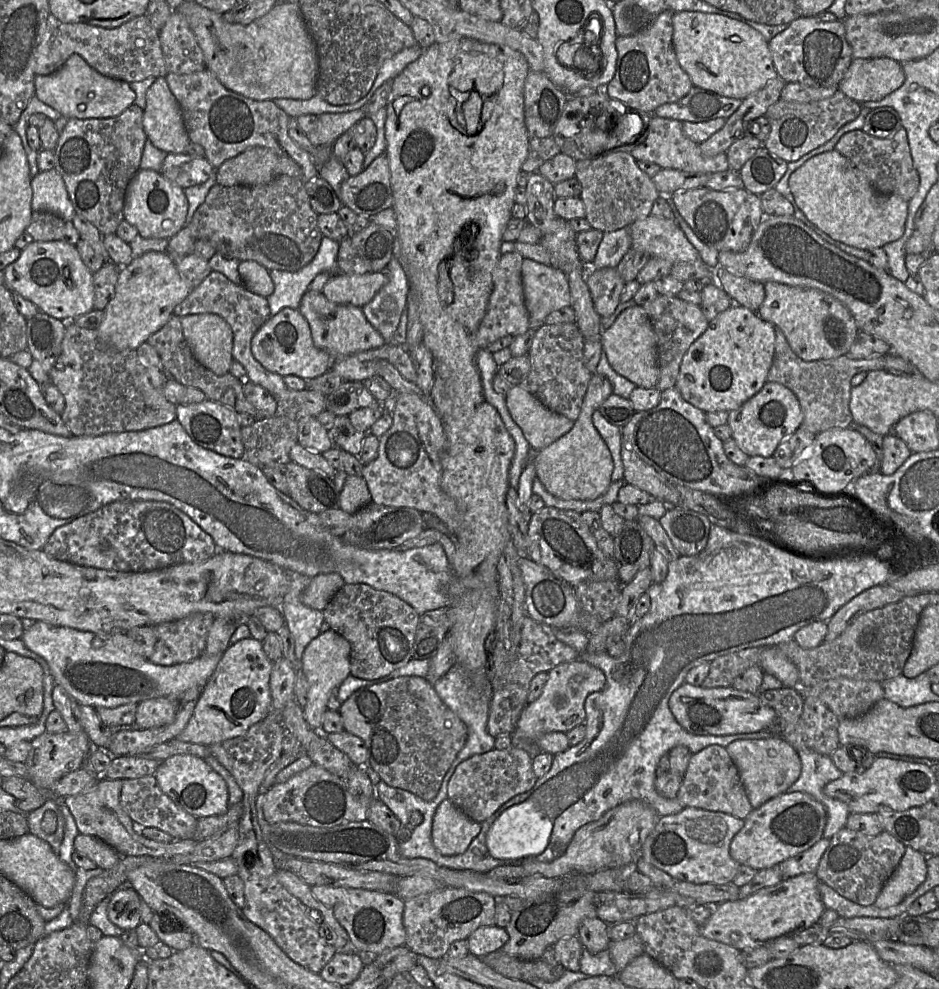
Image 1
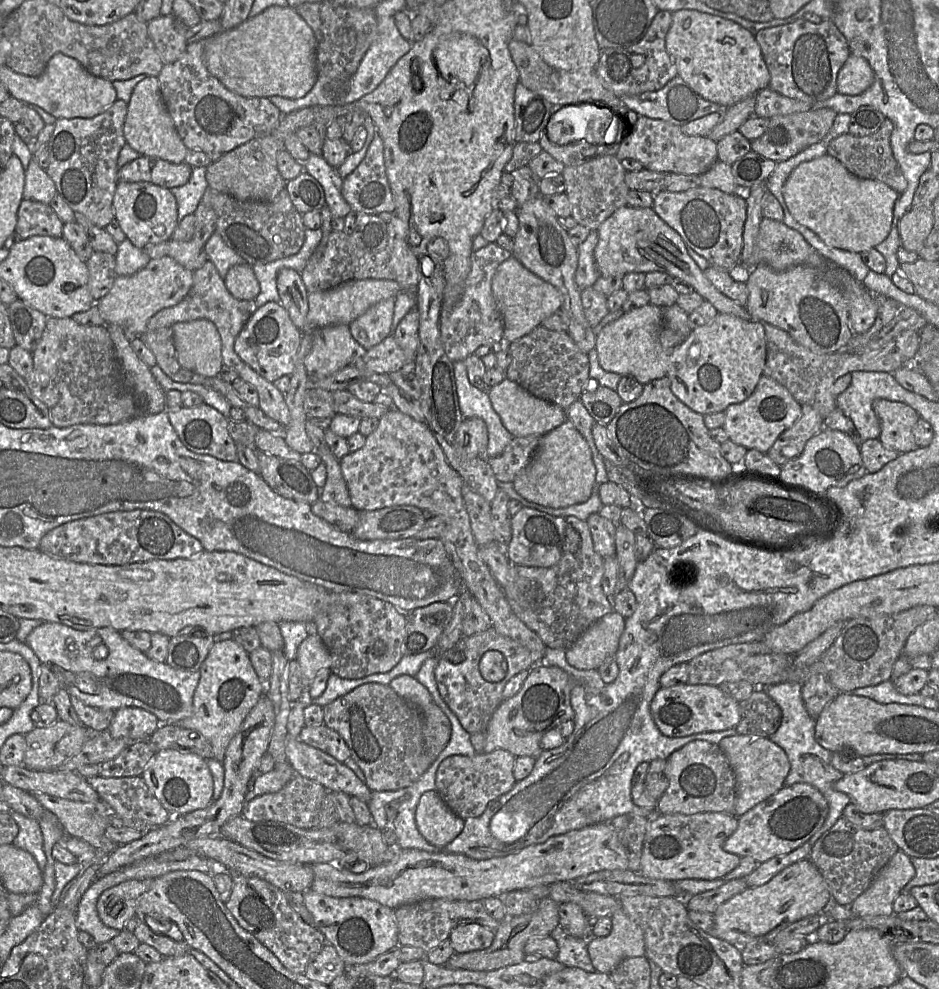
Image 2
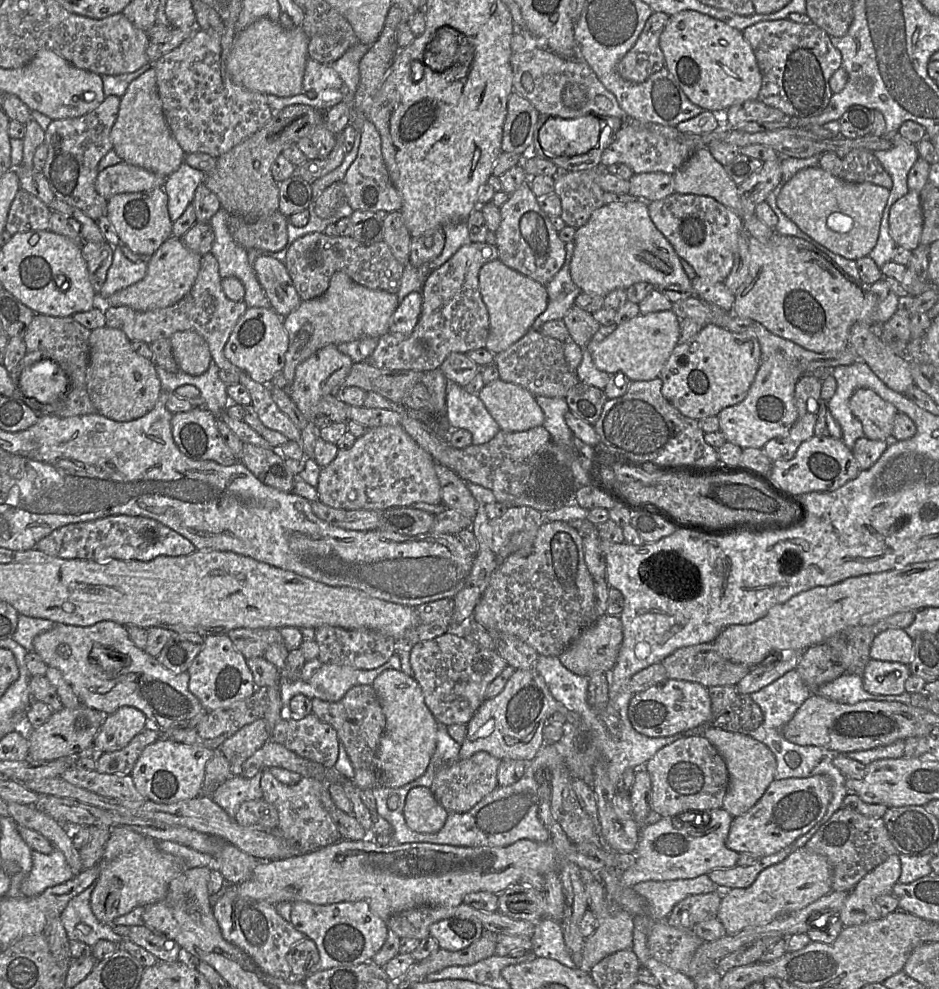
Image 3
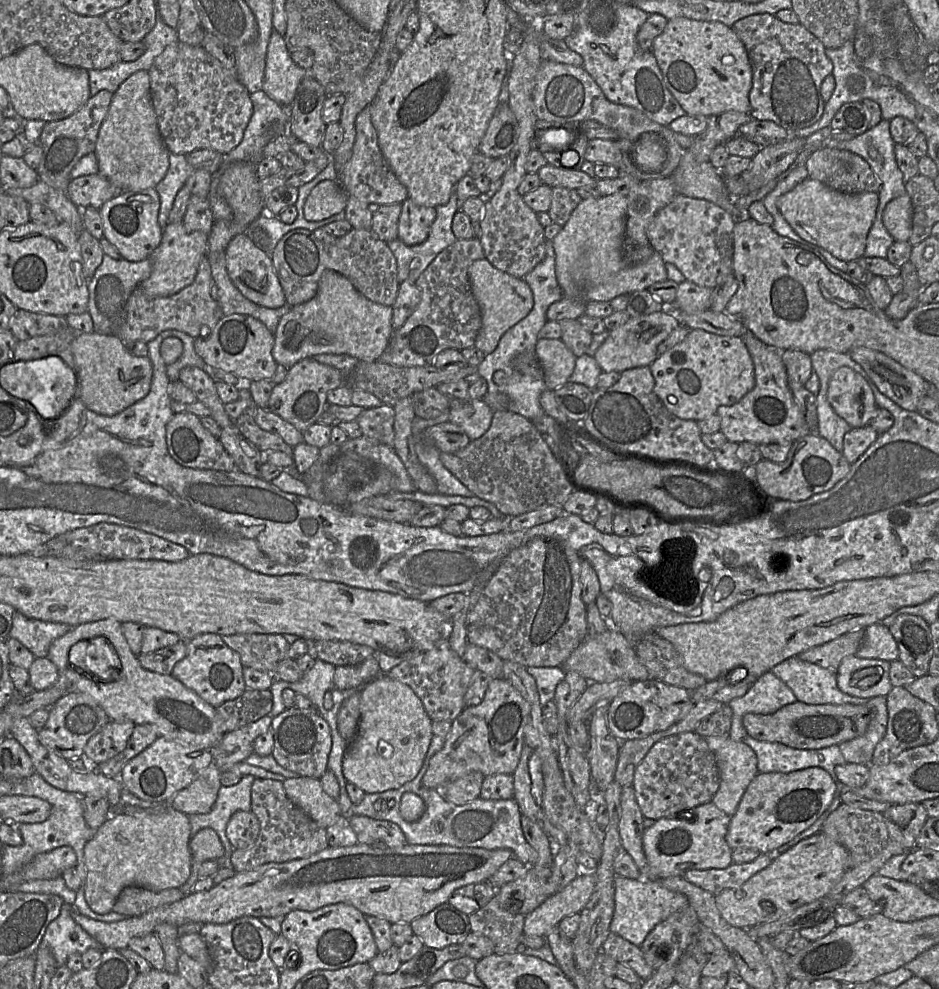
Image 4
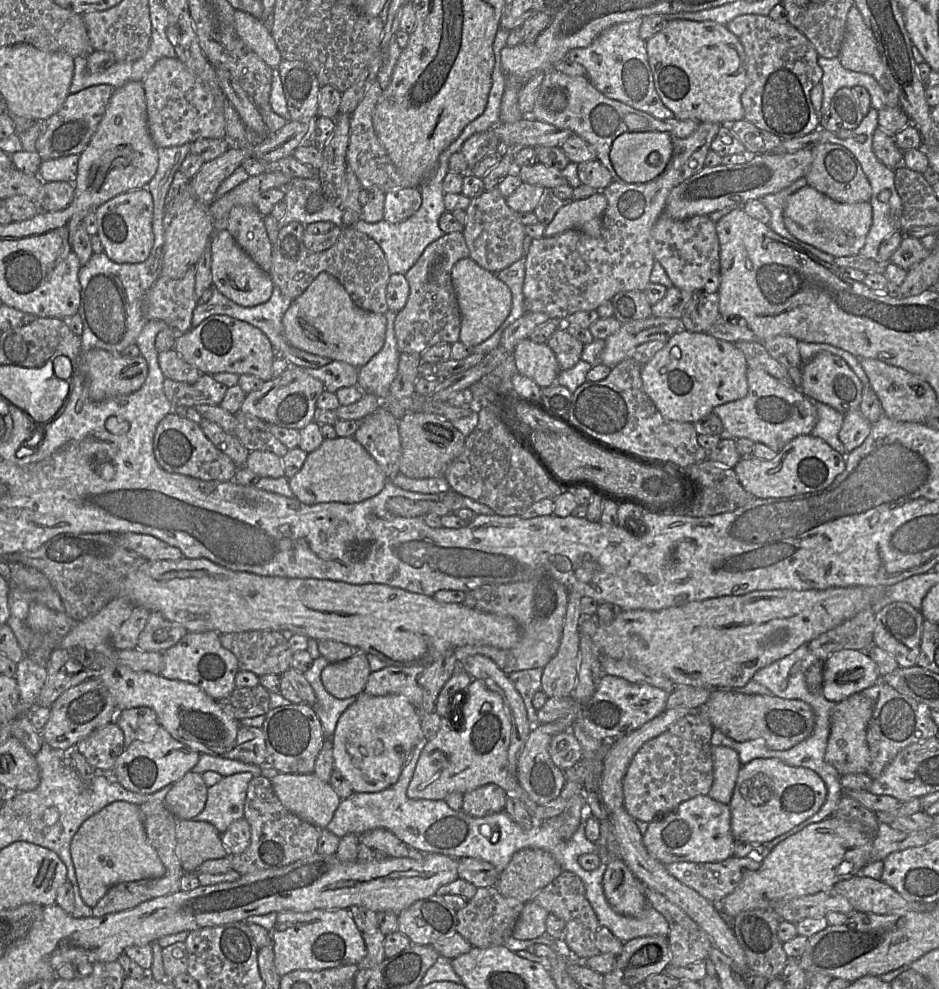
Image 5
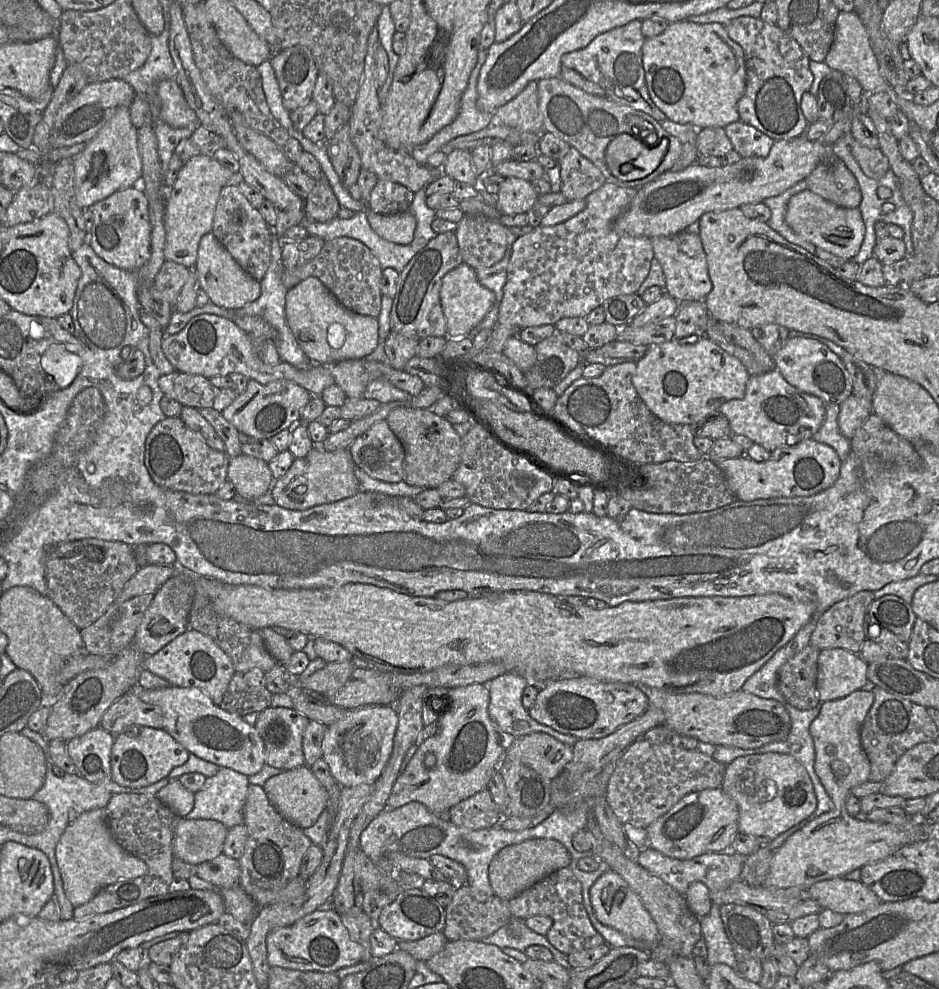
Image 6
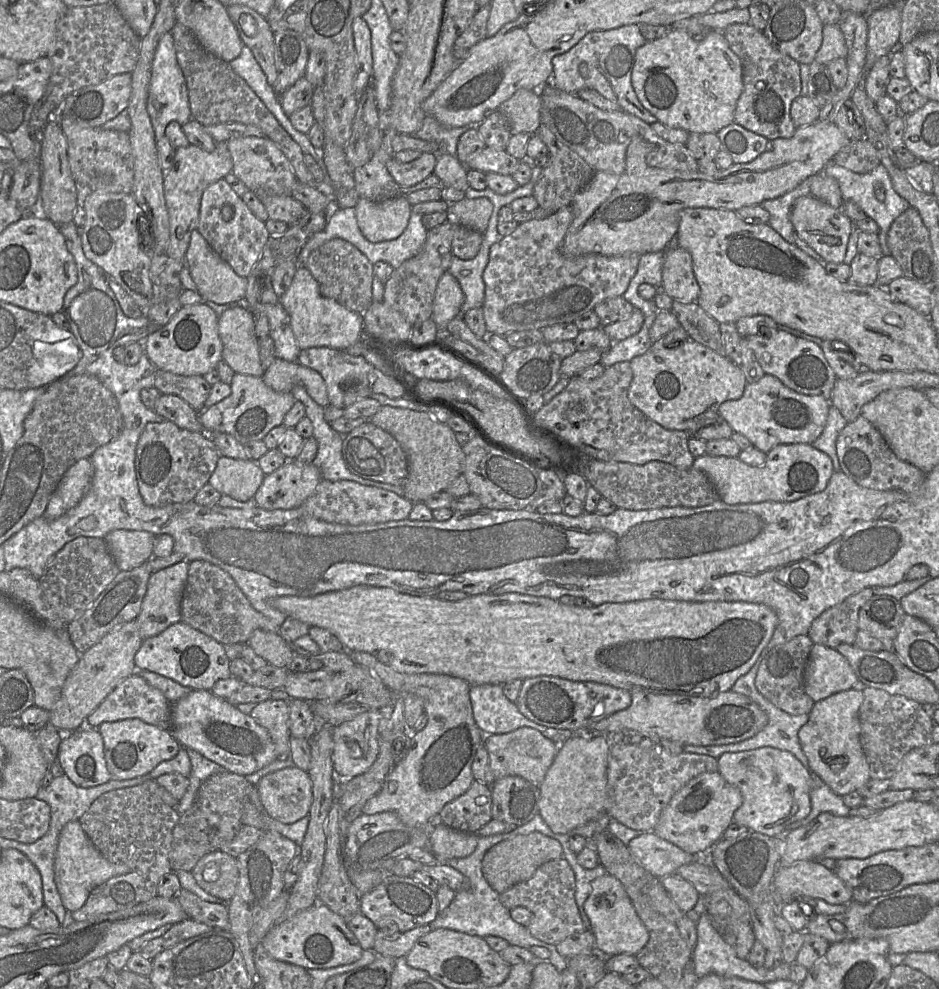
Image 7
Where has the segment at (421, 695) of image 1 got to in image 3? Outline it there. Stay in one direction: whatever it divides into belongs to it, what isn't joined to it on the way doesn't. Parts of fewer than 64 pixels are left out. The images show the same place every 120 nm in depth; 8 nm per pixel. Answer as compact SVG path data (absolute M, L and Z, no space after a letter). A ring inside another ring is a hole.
M358 685L349 689L337 702L311 699L312 714L321 721L330 724L337 732L355 773L352 781L362 789L374 789L380 786L380 768L378 746L385 729L385 715L379 699L371 685Z

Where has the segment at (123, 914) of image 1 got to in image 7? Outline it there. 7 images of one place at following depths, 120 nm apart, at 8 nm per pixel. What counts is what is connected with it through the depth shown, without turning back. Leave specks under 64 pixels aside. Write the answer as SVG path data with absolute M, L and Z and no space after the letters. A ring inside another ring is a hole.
M79 820L71 821L63 827L54 860L54 881L66 910L78 910L96 886L130 871L128 865L113 863L105 858L88 838Z

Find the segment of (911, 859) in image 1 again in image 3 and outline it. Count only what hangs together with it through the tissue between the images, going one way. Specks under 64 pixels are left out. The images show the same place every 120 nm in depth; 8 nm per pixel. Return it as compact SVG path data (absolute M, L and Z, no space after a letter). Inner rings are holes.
M899 854L889 856L884 862L866 874L849 893L837 917L844 927L860 925L881 917L874 900L884 894L892 894L893 886L901 875Z

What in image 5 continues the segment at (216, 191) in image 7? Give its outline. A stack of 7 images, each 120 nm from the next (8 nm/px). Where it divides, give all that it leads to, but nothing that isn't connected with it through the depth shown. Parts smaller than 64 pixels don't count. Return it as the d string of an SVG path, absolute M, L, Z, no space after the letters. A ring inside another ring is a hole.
M235 206L229 214L226 230L259 267L270 273L273 244L266 231L263 215L252 207Z

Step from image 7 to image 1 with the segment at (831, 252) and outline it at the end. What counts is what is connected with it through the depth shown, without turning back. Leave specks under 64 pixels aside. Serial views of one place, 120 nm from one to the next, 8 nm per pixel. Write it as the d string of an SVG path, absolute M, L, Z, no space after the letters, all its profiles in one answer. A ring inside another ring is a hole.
M834 149L807 160L791 174L788 184L797 207L834 240L870 250L898 240L905 232L908 202L898 195L876 191L867 178Z

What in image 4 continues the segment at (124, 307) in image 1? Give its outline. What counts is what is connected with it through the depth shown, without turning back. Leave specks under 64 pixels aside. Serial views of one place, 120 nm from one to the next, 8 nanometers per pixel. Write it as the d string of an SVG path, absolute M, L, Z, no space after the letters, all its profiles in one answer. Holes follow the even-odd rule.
M169 222L163 229L161 244L152 255L152 273L138 289L152 297L172 296L191 285L199 265L207 254L208 235L200 231L188 231L183 223Z

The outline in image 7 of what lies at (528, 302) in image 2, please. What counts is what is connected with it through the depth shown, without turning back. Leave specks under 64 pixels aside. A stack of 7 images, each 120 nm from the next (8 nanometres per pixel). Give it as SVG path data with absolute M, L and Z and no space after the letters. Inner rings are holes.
M445 272L437 283L432 313L432 319L441 334L448 322L460 315L463 302L464 294L457 278Z

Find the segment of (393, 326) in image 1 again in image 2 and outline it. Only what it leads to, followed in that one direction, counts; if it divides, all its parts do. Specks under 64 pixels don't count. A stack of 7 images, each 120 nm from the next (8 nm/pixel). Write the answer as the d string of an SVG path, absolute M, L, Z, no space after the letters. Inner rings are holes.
M390 297L370 307L350 324L353 338L367 351L391 335L396 297Z

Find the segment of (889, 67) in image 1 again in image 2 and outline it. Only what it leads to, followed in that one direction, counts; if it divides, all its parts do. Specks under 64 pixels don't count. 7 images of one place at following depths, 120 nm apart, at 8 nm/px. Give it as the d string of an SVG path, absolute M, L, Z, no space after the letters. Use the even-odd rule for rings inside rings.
M850 55L837 75L837 92L845 95L859 95L874 81L874 72L868 61Z

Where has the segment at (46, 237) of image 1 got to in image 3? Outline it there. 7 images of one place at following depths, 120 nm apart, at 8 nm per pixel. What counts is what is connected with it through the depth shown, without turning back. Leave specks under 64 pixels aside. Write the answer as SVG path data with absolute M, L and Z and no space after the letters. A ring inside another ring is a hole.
M19 190L9 209L5 232L9 235L49 230L52 210L34 195Z

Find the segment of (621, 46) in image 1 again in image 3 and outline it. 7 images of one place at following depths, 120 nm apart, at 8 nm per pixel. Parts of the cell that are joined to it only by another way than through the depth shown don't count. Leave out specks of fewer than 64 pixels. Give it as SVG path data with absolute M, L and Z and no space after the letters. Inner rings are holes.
M654 12L647 19L635 44L618 64L622 78L641 83L665 67L665 57L659 45L659 38L669 17L664 12Z

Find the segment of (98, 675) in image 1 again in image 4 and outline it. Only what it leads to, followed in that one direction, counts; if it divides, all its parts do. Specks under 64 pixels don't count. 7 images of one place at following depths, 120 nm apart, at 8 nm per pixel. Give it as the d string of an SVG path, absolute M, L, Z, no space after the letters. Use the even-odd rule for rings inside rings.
M103 619L73 627L52 642L47 658L58 669L67 669L71 667L69 663L71 647L79 641L89 641L97 637L104 637L110 643L120 661L120 670L114 678L100 680L91 673L83 674L80 669L75 669L79 675L79 680L75 684L76 691L91 696L113 721L129 720L136 725L150 724L159 736L194 745L200 749L210 750L221 741L223 734L217 722L216 709L171 674L162 675L143 668L123 635L122 623L116 619Z

